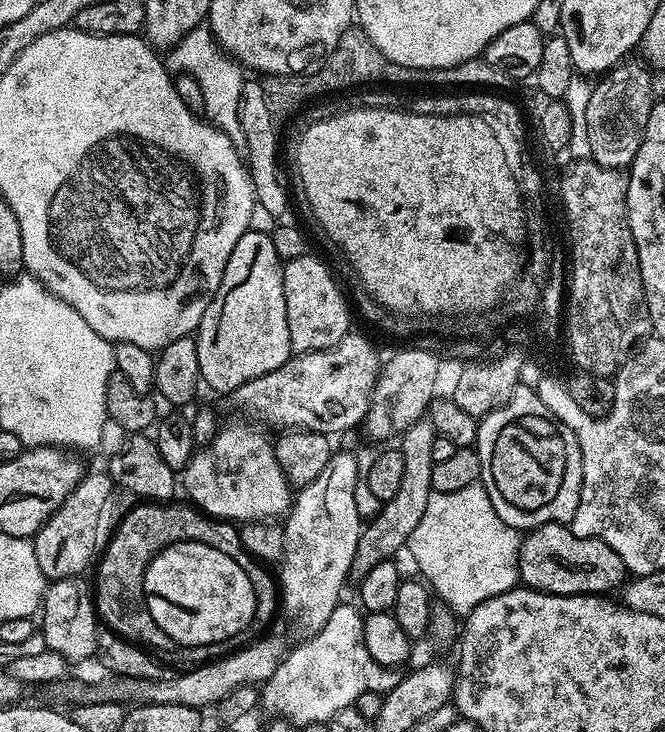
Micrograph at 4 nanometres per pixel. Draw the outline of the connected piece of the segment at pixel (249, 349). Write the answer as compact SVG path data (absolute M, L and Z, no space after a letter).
M250 230L238 238L238 246L234 246L230 262L226 262L222 282L210 306L206 306L206 314L202 314L194 339L198 346L198 370L203 387L228 394L235 393L237 388L254 378L262 378L262 374L270 374L270 370L278 370L278 366L294 355L290 346L290 326L286 326L284 264L267 231Z

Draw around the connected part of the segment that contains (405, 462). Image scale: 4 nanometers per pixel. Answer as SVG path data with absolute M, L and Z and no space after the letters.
M427 418L415 420L399 437L398 451L402 454L402 482L394 498L379 505L380 513L372 521L363 525L358 538L358 550L354 550L351 575L359 578L370 574L378 562L393 559L396 551L407 545L410 534L418 526L422 514L426 514L426 502L432 496L432 466L434 464L434 438L436 431Z

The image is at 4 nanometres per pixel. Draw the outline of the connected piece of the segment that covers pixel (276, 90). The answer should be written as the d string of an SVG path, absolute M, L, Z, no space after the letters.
M353 26L342 34L342 38L338 38L331 52L315 70L294 76L265 75L260 85L262 94L266 94L266 106L270 106L270 114L277 122L284 122L305 102L330 92L355 90L361 86L412 86L412 76L416 76L418 68L413 68L411 72L408 72L409 69L410 66L390 62L390 58L386 58L386 54L382 54L382 50L370 42L363 28Z

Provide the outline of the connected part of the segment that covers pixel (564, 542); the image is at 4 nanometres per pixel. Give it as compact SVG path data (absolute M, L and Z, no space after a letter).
M544 524L533 528L520 542L519 583L536 592L549 592L559 596L608 594L611 588L619 589L626 580L622 558L606 546L606 542L582 538L563 524Z

